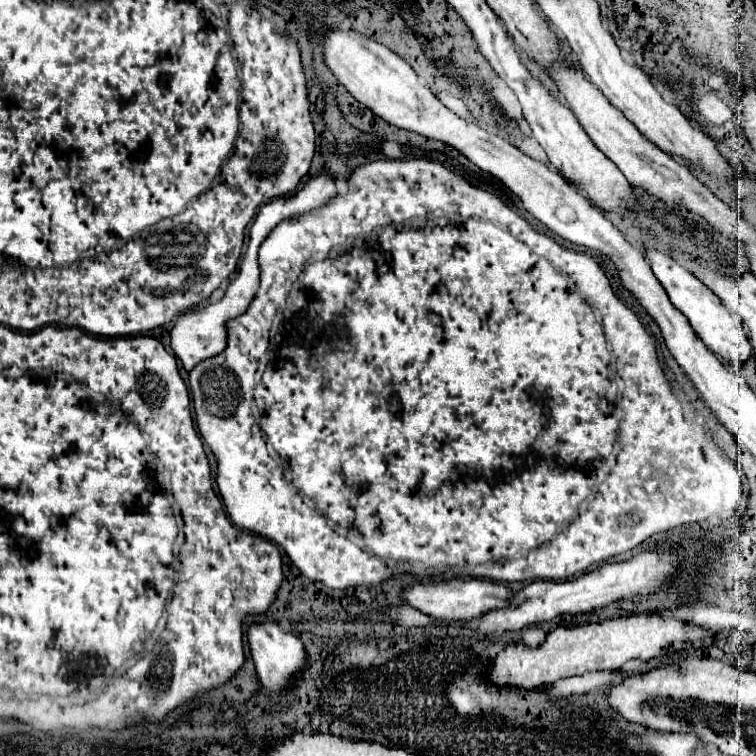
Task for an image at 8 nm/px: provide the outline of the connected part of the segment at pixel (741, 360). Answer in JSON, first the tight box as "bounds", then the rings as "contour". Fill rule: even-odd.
{"bounds":[646,251,752,369],"contour":[[[648,251],[646,253],[652,271],[656,275],[656,279],[662,283],[662,287],[666,289],[670,303],[688,319],[688,323],[692,325],[694,333],[698,335],[698,339],[720,359],[728,361],[732,367],[742,369],[744,363],[752,357],[752,345],[750,339],[746,335],[744,323],[738,315],[730,313],[728,307],[724,307],[724,303],[700,281],[696,279],[690,271],[686,271],[680,263],[676,263],[672,257],[660,253],[660,251]]]}

